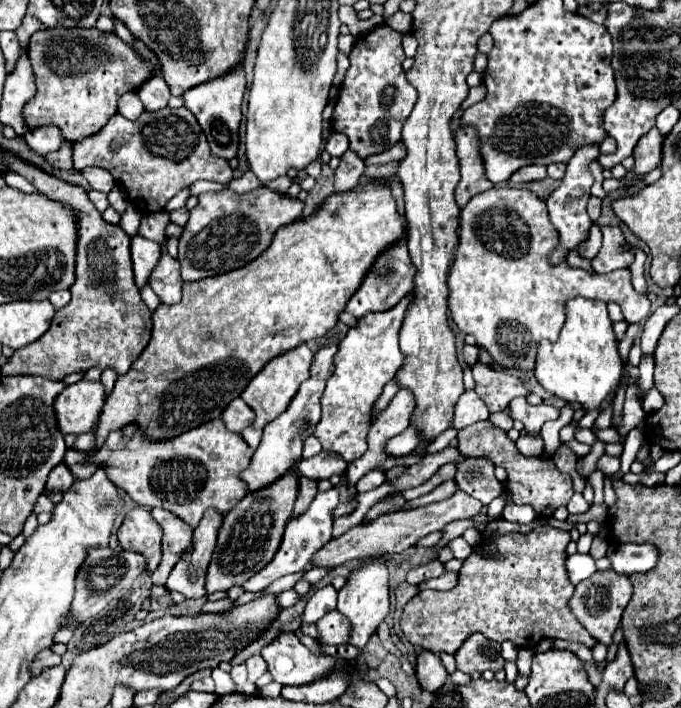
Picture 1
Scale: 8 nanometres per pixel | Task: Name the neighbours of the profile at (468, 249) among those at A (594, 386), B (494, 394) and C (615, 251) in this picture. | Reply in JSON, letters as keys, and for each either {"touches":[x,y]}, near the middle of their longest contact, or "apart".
{"A":{"touches":[564,322]},"B":{"touches":[507,371]},"C":{"touches":[610,272]}}

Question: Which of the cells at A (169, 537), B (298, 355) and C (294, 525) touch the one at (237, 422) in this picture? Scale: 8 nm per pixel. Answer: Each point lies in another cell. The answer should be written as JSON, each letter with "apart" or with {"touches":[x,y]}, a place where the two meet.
{"A":"apart","B":{"touches":[250,407]},"C":"apart"}

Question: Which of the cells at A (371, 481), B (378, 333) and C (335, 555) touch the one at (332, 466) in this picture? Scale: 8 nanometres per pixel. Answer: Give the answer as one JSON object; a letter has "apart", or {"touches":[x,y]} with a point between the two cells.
{"A":"apart","B":{"touches":[337,454]},"C":"apart"}

